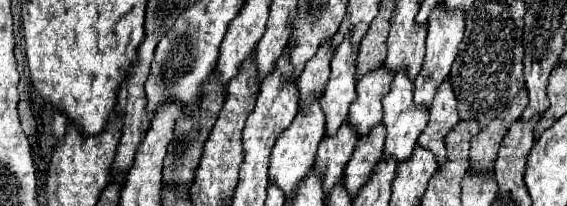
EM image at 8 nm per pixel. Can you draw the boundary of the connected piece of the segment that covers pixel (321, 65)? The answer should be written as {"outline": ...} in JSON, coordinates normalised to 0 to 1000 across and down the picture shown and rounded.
{"outline":[[[571,199],[561,228],[561,257],[554,286],[540,306],[540,335],[533,374],[526,374],[526,432],[529,432],[529,500],[543,500],[554,451],[568,451],[571,413],[582,374],[582,296],[589,257],[582,257],[582,199]]]}

